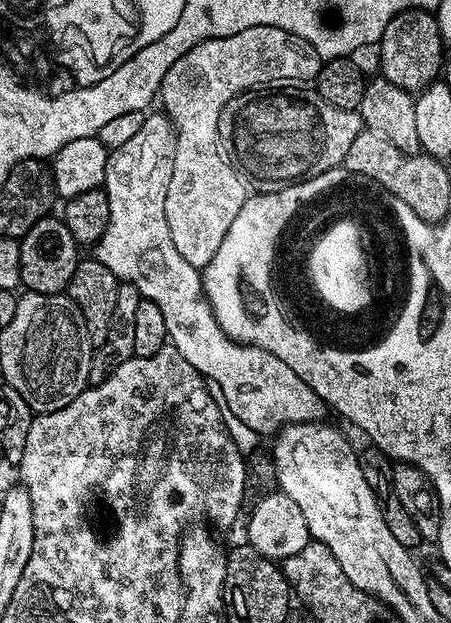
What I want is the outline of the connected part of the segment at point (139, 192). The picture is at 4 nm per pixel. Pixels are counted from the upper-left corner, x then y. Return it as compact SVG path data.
M148 114L143 120L141 130L131 138L128 143L121 145L116 151L110 152L107 157L107 168L105 169L105 177L103 178L102 190L107 192L109 197L109 225L105 225L105 233L99 238L99 242L94 244L94 258L101 261L101 265L109 268L116 279L132 283L138 289L140 296L149 301L153 301L153 305L157 305L157 309L161 309L161 313L165 313L165 329L167 330L167 338L170 346L177 349L177 353L181 353L181 357L185 357L185 361L189 361L189 365L193 365L193 369L197 369L204 379L210 381L217 388L218 394L223 394L222 402L227 402L226 410L230 414L236 415L241 421L245 421L245 425L249 425L249 429L260 433L275 433L284 425L289 423L314 423L324 418L325 404L322 399L317 397L317 393L313 393L313 389L309 389L309 385L305 385L305 381L301 381L301 377L297 377L297 373L293 373L293 369L289 369L289 365L285 365L285 361L281 361L281 357L273 357L273 353L269 353L260 347L249 347L242 343L237 343L230 339L228 335L219 328L219 322L215 320L211 313L211 306L207 304L207 299L203 295L203 280L201 278L200 268L189 265L189 261L185 261L185 257L181 257L181 253L177 253L177 249L173 249L173 237L169 237L169 221L161 218L161 196L169 193L169 177L173 177L173 156L175 155L175 127L171 124L171 120L166 114L159 115Z

